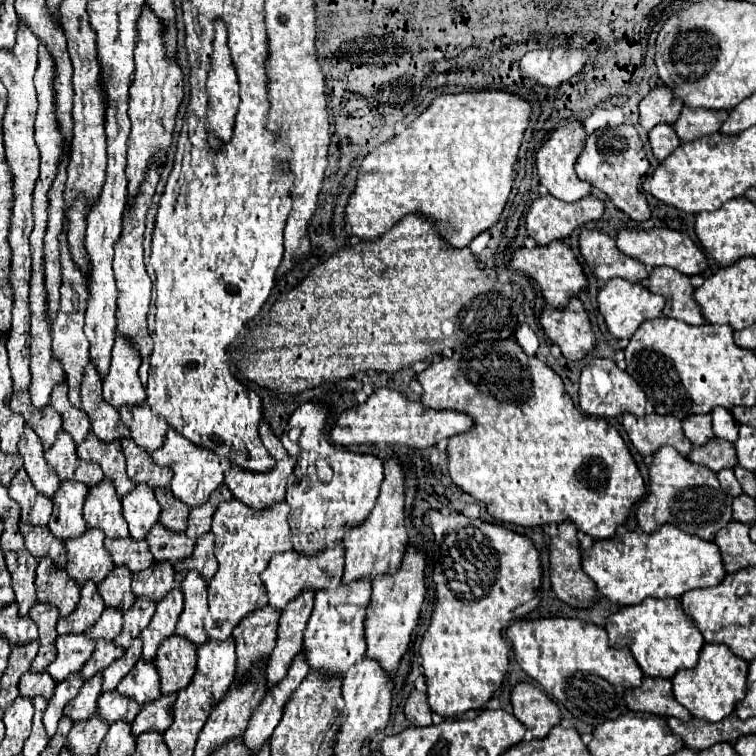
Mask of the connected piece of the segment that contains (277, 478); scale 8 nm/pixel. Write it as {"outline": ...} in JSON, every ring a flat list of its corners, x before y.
{"outline":[[265,421,261,423,259,435,261,435,261,441,263,441,263,445,267,447,267,451,269,451,269,453,273,455,273,459,277,461,275,469,269,471,269,473,249,473,249,471,231,467,231,469,225,473,225,481,223,481,223,483,229,487,229,491,233,493,233,497,237,497,241,503,249,505,249,507,255,509,255,511,265,511,265,509,271,509,275,503,281,503,281,501,285,499,285,485,287,485,287,477,293,473,295,459,285,453,281,441,273,435,273,431,269,429,269,425,267,425]]}

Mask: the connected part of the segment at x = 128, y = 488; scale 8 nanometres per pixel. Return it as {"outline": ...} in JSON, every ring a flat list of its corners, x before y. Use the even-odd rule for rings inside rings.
{"outline":[[89,433,89,437,81,443,81,447,77,447,77,457,81,461,91,461,97,463,103,473,105,479,109,479,117,491,117,497,123,499,127,493,131,493,135,489,133,481,129,481,127,473,125,473,125,457,121,453,121,445,105,445,103,441,97,441,97,437,93,437,93,433]]}

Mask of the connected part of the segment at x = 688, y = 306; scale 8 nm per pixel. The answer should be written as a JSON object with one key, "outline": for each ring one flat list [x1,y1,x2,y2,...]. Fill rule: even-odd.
{"outline":[[655,267,647,277,649,291,665,297,663,315,679,319,689,325,703,325,705,319,693,301,693,285,687,275,671,267]]}

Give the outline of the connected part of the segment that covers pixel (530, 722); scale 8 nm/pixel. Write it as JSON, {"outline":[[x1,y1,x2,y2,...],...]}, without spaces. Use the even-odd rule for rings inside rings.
{"outline":[[517,683,513,687,511,705,513,715,533,733,535,739,543,739,561,719,559,707,531,683]]}

